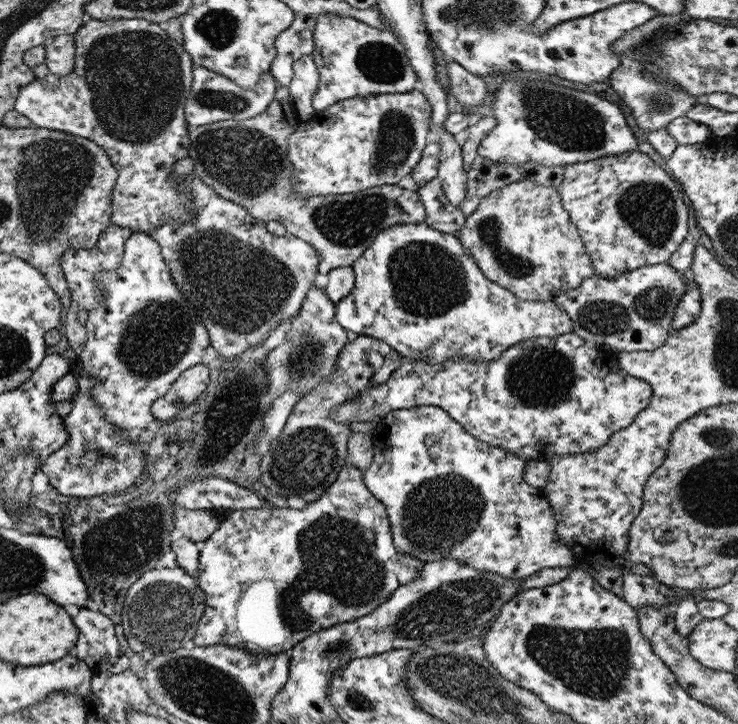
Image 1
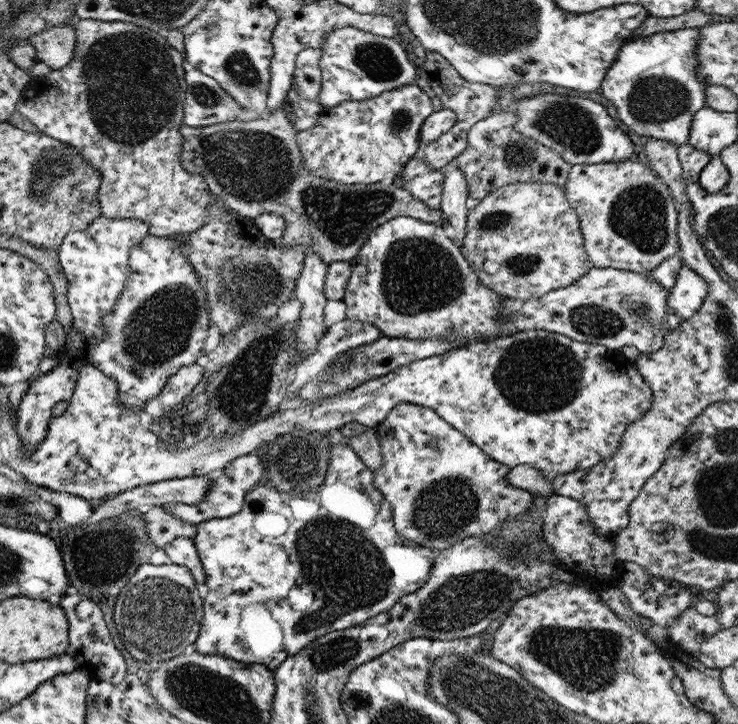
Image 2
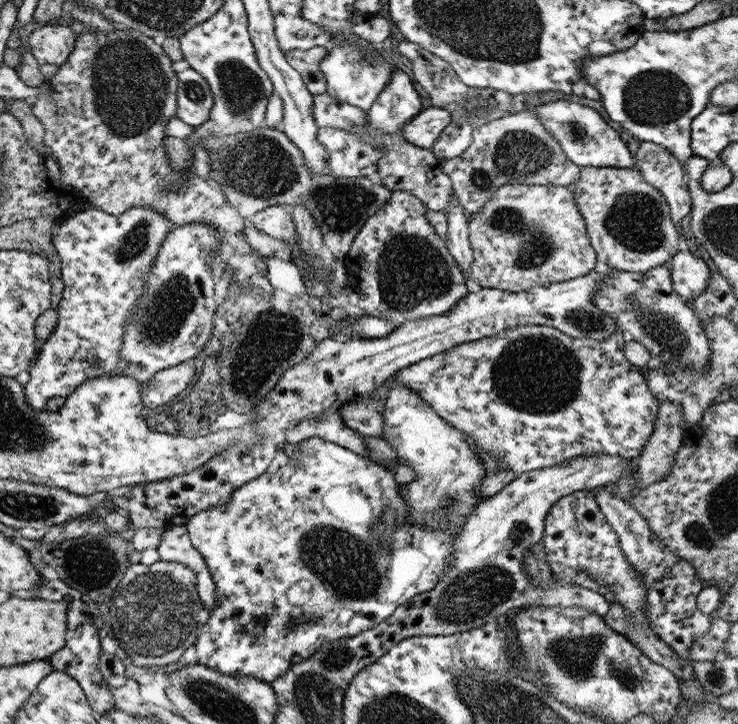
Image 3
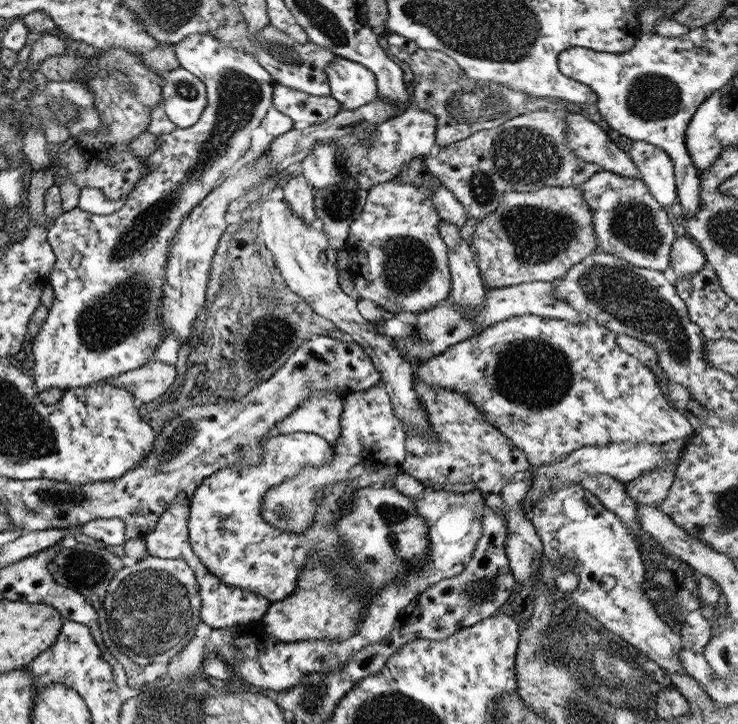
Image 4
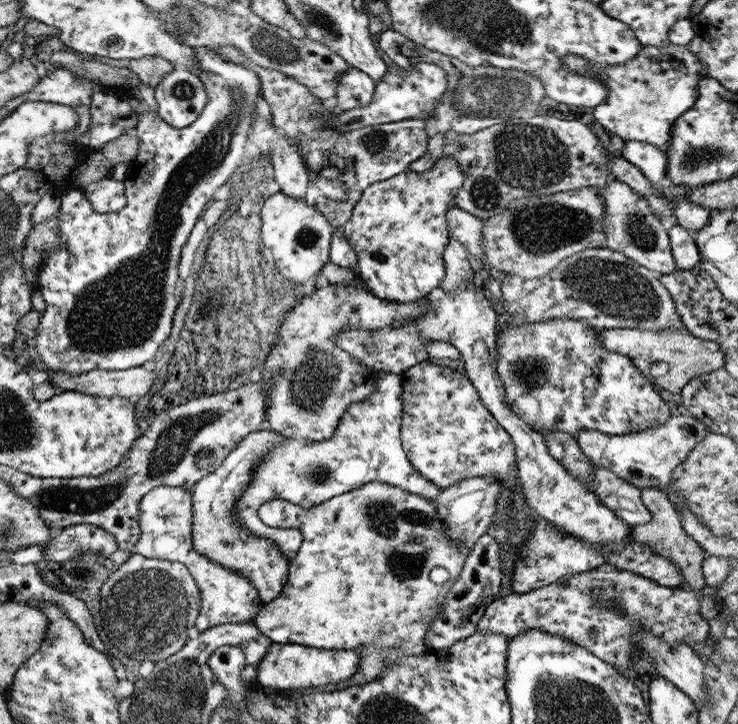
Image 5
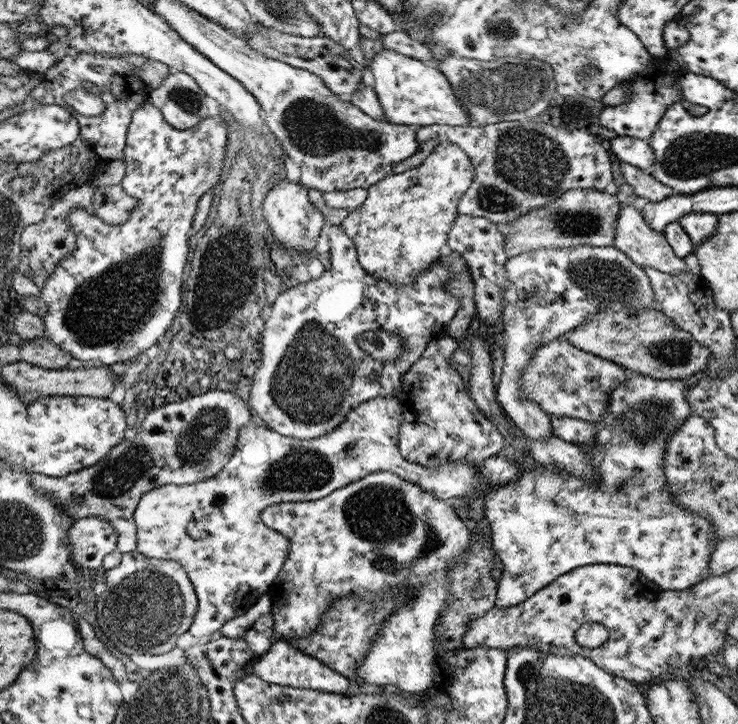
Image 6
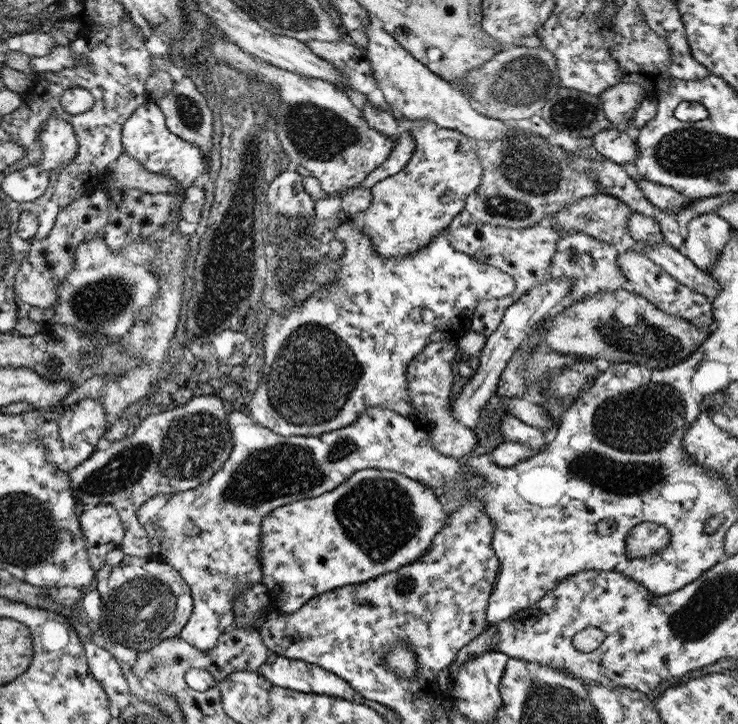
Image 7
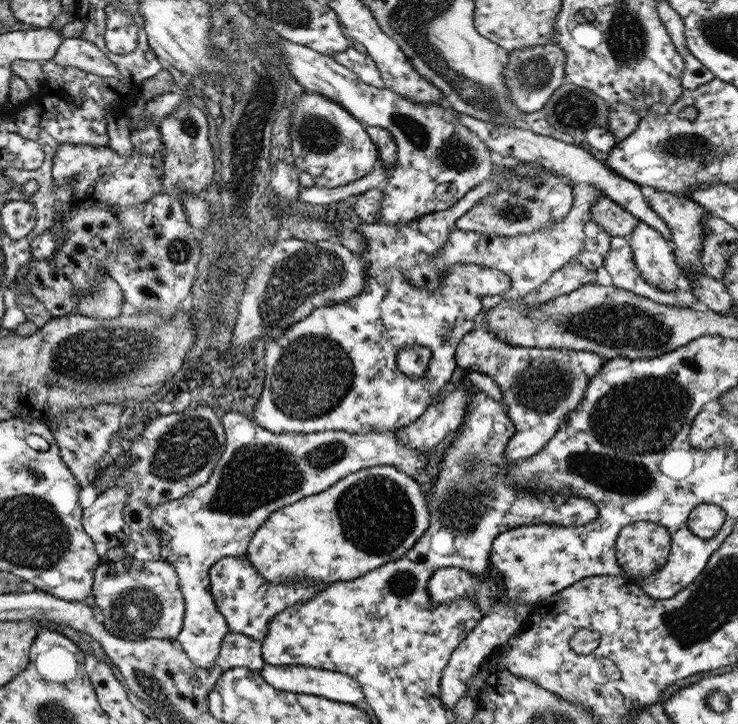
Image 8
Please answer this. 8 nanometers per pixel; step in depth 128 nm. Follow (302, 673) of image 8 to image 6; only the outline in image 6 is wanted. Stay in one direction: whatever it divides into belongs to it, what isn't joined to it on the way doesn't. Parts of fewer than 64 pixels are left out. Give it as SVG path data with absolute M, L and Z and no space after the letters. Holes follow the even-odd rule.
M275 640L274 644L258 657L258 660L252 664L251 673L263 682L276 686L319 690L339 695L345 695L354 690L351 680L347 677L328 668L323 662L302 654L299 649L295 649L293 645L290 646L288 642L282 640Z

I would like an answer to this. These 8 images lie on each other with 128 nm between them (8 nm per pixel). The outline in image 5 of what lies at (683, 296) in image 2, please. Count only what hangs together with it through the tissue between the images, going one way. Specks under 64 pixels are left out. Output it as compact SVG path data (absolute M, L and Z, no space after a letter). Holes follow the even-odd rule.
M667 225L670 252L678 270L691 270L699 265L699 249L691 235L678 225Z

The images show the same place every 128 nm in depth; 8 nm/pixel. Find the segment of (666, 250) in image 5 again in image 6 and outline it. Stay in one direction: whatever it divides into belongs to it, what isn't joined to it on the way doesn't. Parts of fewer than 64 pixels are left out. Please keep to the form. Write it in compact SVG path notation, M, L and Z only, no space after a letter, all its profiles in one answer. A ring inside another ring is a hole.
M619 203L612 245L638 266L655 268L655 270L672 275L687 271L683 259L673 254L672 248L667 244L662 233L651 229L643 219L642 213L625 203Z

